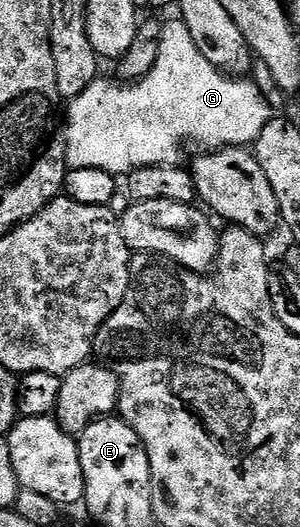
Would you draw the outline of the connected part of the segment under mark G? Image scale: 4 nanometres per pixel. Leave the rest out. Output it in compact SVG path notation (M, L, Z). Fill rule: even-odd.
M174 20L175 22L164 21L162 23L162 34L160 36L160 51L157 52L156 63L153 64L152 70L141 78L139 81L128 81L124 84L119 80L110 82L106 76L96 78L93 84L89 84L89 88L85 88L85 92L81 92L81 96L70 99L69 105L65 110L65 133L67 136L67 165L70 169L77 168L101 168L105 172L116 176L126 176L132 170L139 166L173 166L180 161L179 153L183 150L183 145L187 141L196 142L197 145L203 146L204 151L222 150L228 146L238 146L240 148L250 147L261 136L261 132L265 128L265 124L269 124L273 117L271 111L271 102L263 95L263 90L252 79L247 76L232 76L223 73L213 64L209 64L209 60L205 60L205 56L201 56L201 52L197 52L197 44L193 44L193 36L189 36L189 28L185 28L182 20Z

